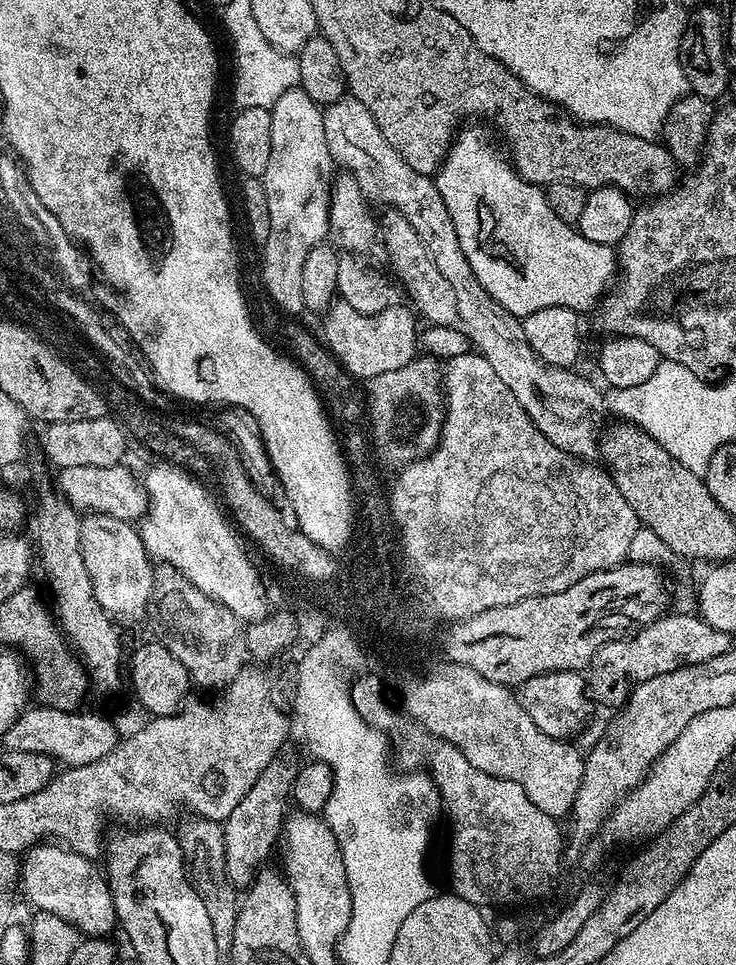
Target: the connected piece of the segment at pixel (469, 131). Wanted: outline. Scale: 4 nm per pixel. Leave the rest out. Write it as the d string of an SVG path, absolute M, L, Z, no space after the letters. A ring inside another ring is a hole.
M476 122L461 127L447 158L434 176L438 194L442 194L446 210L450 210L454 230L458 230L458 242L466 254L466 262L470 262L470 268L474 270L474 276L500 306L521 318L550 306L566 306L581 314L587 314L591 308L593 311L617 279L617 249L610 244L592 242L573 225L562 222L562 218L550 210L545 189L523 180L516 173L505 149L499 143L492 144L492 136L483 126L483 123Z

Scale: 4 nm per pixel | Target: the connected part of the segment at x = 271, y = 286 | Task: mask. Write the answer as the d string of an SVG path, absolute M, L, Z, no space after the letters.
M302 87L287 89L275 105L270 109L270 163L266 166L264 189L266 190L266 206L270 206L270 238L262 246L264 261L260 264L260 272L264 275L264 288L268 296L284 312L301 311L302 302L302 266L306 262L306 254L314 250L314 246L325 243L329 235L328 219L330 218L330 202L334 183L334 161L326 146L326 130L324 129L324 108L306 94Z

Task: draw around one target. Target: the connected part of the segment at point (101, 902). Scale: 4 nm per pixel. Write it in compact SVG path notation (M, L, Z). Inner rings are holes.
M41 842L28 849L22 856L18 884L24 887L24 896L33 904L33 909L49 912L70 922L70 926L74 926L77 932L85 937L104 938L109 935L111 928L117 927L114 902L108 889L108 881L102 875L101 869L82 854L72 852L66 847L57 846L52 842Z

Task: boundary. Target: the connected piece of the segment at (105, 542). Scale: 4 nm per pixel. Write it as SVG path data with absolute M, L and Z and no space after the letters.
M88 514L80 522L80 541L82 542L82 562L86 562L86 571L89 572L92 583L92 596L98 602L98 606L102 606L102 610L121 625L122 623L136 624L147 612L149 615L150 605L154 600L156 578L153 561L144 548L139 531L127 520L101 514Z

